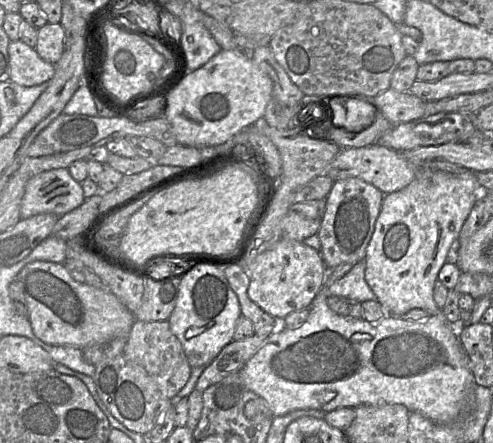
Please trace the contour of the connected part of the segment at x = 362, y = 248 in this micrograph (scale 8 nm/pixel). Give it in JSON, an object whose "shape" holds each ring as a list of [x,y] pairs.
{"shape":[[[360,178],[335,181],[329,195],[326,197],[326,209],[317,233],[321,242],[320,254],[327,268],[334,268],[344,263],[355,265],[365,259],[366,248],[374,232],[384,196],[385,194],[378,188]]]}

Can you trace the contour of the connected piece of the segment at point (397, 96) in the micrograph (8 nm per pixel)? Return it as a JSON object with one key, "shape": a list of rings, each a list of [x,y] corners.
{"shape":[[[391,88],[372,98],[373,105],[392,124],[419,120],[425,116],[427,102],[410,92],[397,92]]]}

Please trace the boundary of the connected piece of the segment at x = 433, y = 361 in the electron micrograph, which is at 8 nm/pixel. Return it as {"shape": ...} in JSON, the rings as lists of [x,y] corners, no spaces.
{"shape":[[[322,285],[309,307],[308,318],[302,326],[294,330],[278,327],[269,335],[265,344],[238,372],[244,386],[263,398],[275,417],[283,416],[298,409],[316,409],[327,413],[341,407],[357,408],[364,405],[382,406],[388,404],[402,404],[410,412],[420,413],[435,423],[450,424],[454,422],[466,409],[468,402],[472,401],[473,388],[476,382],[468,364],[466,353],[457,336],[457,329],[453,323],[447,321],[442,310],[421,321],[404,320],[402,317],[386,315],[379,322],[370,323],[362,318],[343,317],[330,310],[327,305],[327,298],[329,297],[328,288],[329,287]]]}

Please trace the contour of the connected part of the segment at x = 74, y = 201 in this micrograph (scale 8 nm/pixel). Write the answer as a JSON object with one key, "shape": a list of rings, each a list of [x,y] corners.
{"shape":[[[57,168],[41,172],[28,180],[20,205],[20,219],[26,219],[41,213],[53,213],[62,216],[85,200],[82,186],[73,179],[68,168]]]}

